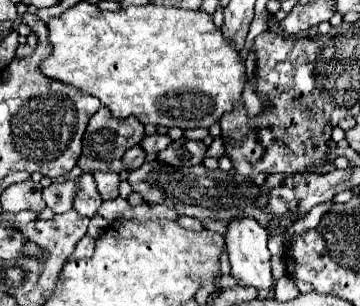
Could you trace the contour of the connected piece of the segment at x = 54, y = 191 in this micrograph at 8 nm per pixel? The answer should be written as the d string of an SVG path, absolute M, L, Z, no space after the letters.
M78 178L66 180L66 182L54 182L44 188L44 200L46 205L53 210L55 214L62 214L72 208L74 198L78 194Z

